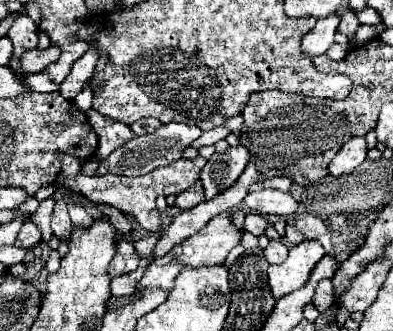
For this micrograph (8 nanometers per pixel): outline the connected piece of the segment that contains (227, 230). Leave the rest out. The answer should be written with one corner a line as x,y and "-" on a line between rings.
225,212
225,214
219,214
217,218
211,218
207,222
207,226
203,226
195,236
189,236
185,238
181,244
173,246
165,256
157,258
155,262
151,262
143,274
143,278
135,284
135,292
129,296
129,304
137,302
143,298
141,292
145,290
151,290
151,288
159,288
159,290
165,290
169,292
173,288
173,278
183,270
183,268
201,268
201,266
217,266
217,264
223,264
227,254
231,252
233,246
237,246
241,240
241,230
235,228
231,224
231,214

